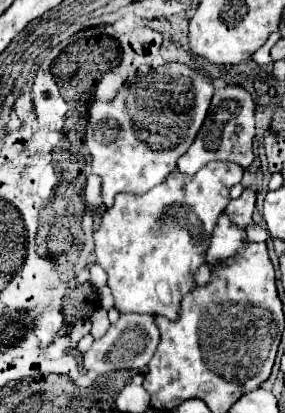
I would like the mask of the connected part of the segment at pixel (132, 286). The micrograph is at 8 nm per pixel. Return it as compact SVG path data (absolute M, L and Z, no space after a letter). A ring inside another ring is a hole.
M210 162L194 176L174 170L164 184L154 186L150 192L122 192L116 196L114 206L102 216L102 234L100 228L94 232L94 244L96 262L108 274L108 286L120 312L160 314L170 320L178 318L180 300L196 286L194 272L206 260L206 248L216 220L228 206L228 192L242 180L242 172L242 168L230 162ZM186 230L188 254L180 256L182 252L178 250Z

